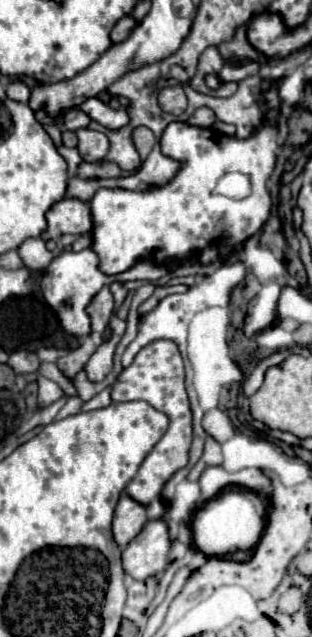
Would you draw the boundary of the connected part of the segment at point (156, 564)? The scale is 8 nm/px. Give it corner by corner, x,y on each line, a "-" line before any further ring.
148,521
144,529
122,549
122,567
134,579
146,579
166,569
170,549
166,521

